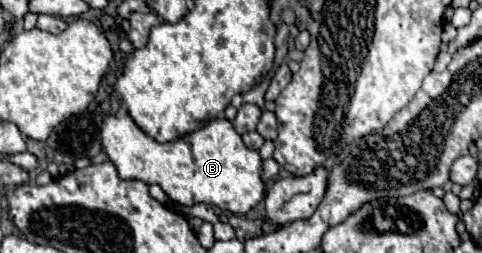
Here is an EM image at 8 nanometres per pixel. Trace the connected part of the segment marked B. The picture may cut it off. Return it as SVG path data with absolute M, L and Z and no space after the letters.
M108 114L100 128L100 140L104 152L116 170L120 170L122 180L158 184L178 204L188 206L190 194L194 204L204 202L232 214L246 214L264 196L264 182L260 178L262 160L256 150L244 146L232 122L226 118L216 118L174 142L162 144L152 136L146 136L146 132L142 132L142 128L130 120L130 114Z

